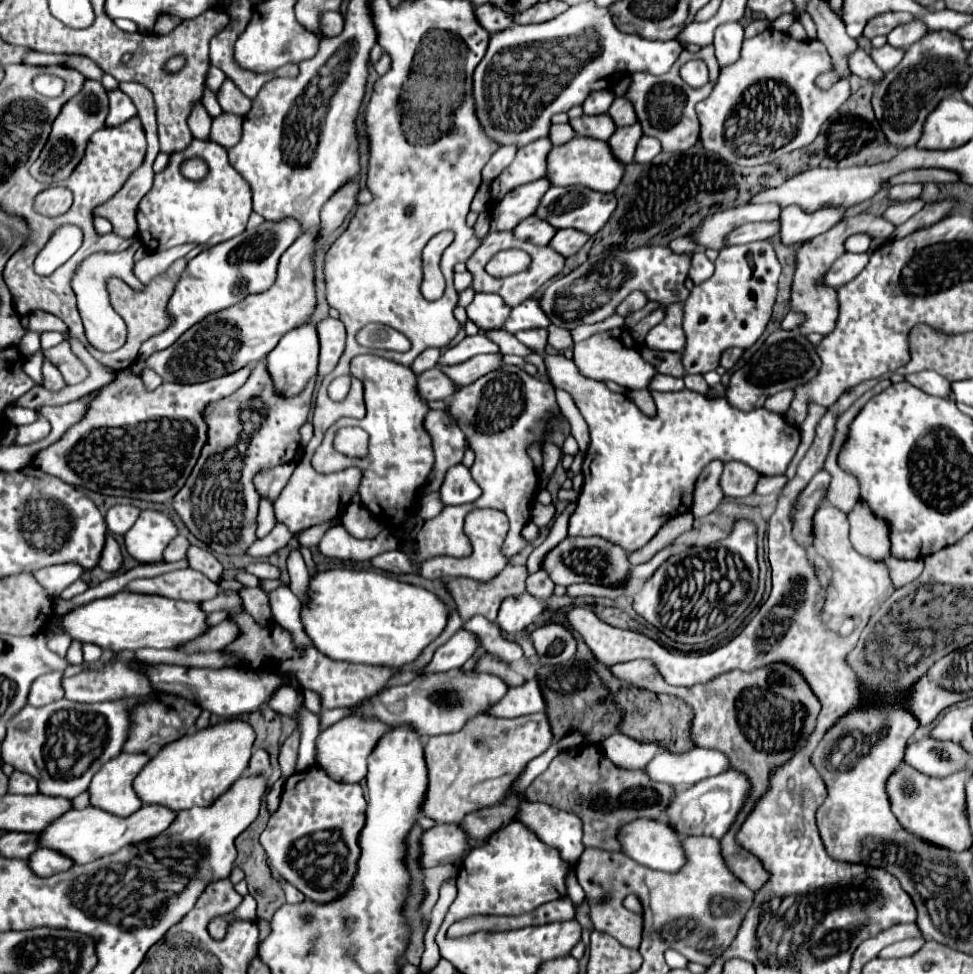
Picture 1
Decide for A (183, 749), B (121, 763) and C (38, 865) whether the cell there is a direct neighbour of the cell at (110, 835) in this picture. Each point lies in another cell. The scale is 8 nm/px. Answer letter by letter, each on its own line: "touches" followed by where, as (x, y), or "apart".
A: touches (161, 805)
B: touches (114, 813)
C: touches (58, 852)

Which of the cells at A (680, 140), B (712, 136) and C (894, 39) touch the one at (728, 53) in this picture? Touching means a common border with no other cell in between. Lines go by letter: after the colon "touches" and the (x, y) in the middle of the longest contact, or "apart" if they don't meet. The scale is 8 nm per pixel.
A: touches (715, 56)
B: touches (738, 59)
C: apart

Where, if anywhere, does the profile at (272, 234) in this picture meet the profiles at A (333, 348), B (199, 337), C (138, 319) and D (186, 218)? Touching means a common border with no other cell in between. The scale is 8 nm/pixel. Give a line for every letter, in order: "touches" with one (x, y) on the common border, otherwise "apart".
A: apart
B: touches (226, 307)
C: touches (165, 311)
D: touches (226, 239)

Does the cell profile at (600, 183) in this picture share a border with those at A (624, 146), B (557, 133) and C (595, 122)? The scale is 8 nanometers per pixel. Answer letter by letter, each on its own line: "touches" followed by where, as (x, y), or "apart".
A: touches (613, 154)
B: touches (564, 143)
C: touches (591, 137)

